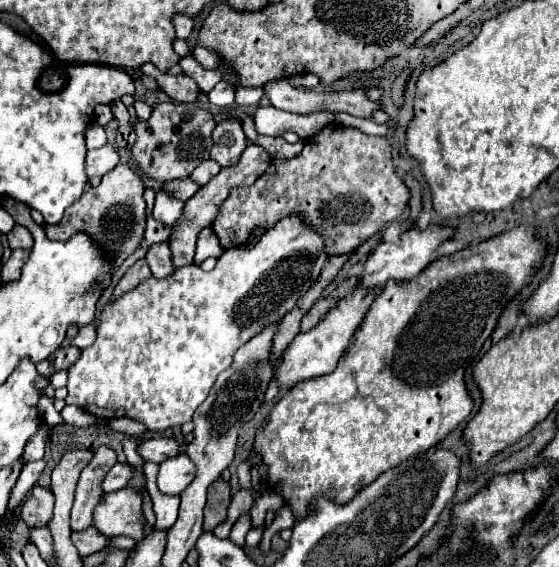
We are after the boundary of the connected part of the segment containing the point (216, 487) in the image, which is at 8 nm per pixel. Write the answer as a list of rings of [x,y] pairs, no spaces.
[[[218,479],[208,491],[208,501],[204,507],[204,529],[212,531],[218,523],[222,523],[226,519],[228,505],[230,505],[230,485]]]

